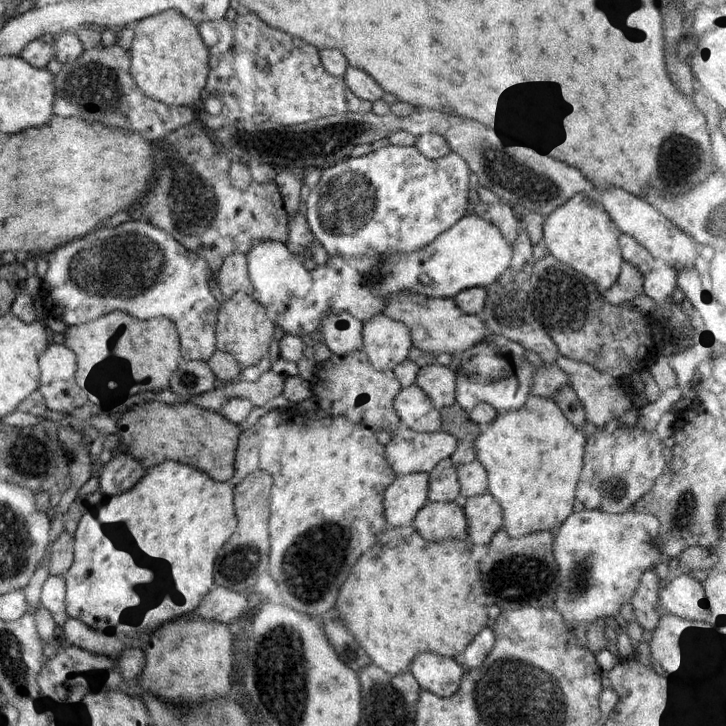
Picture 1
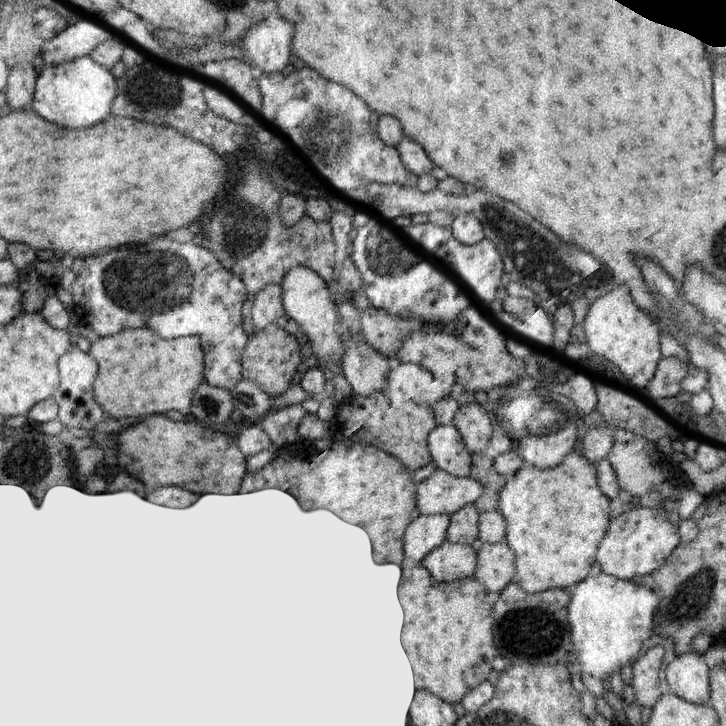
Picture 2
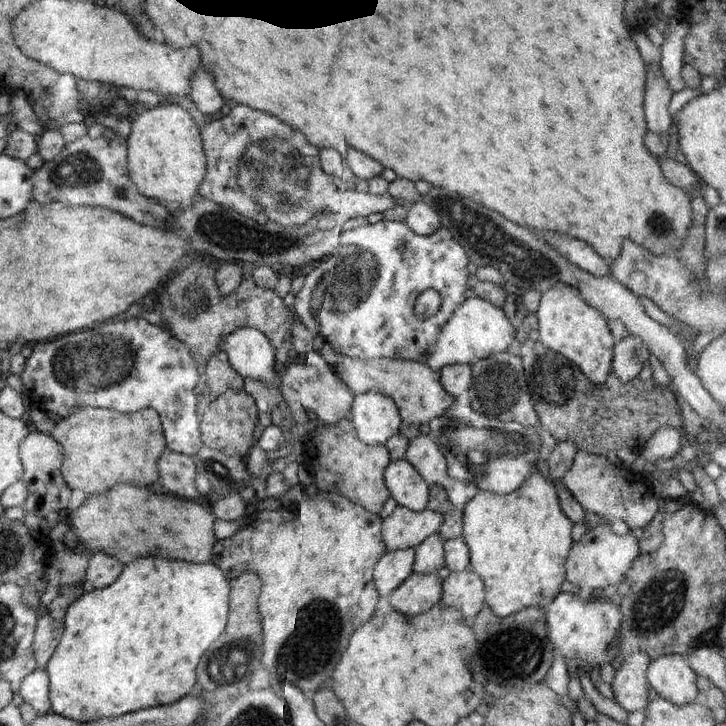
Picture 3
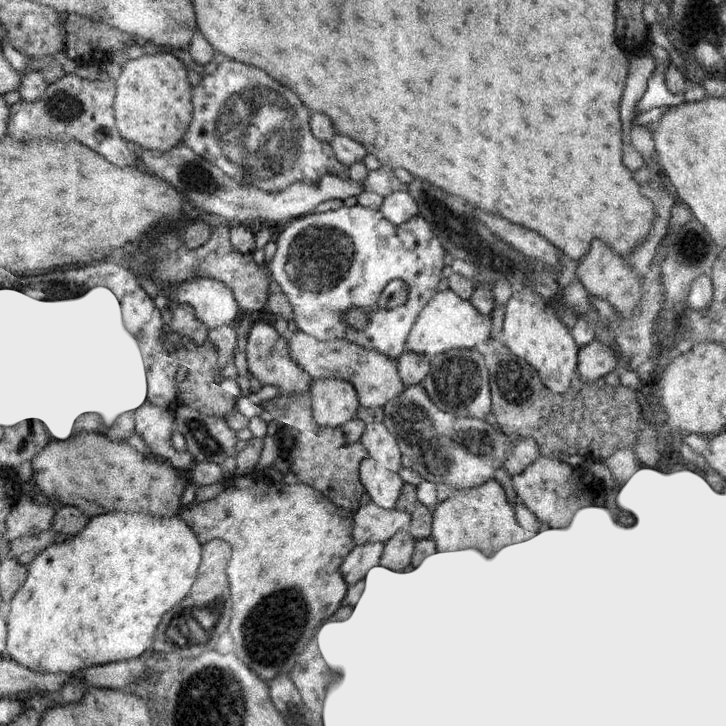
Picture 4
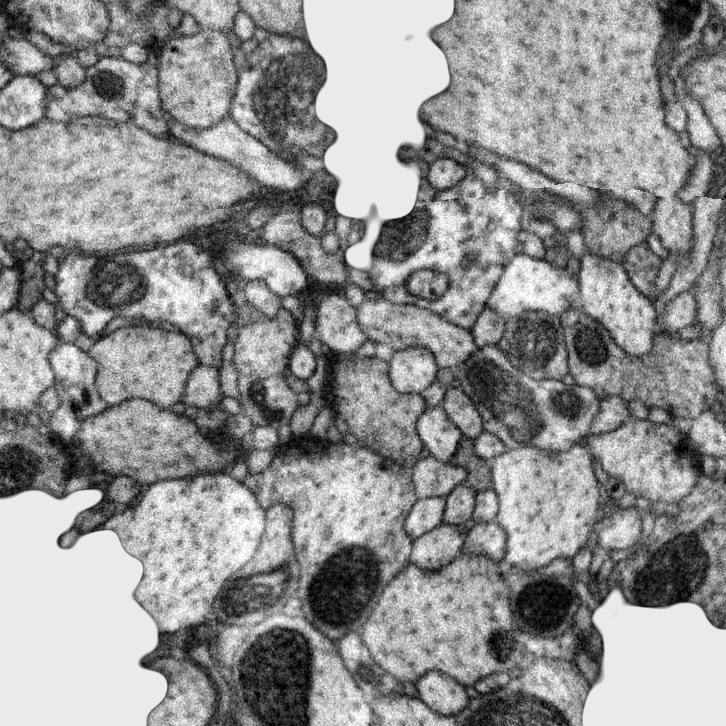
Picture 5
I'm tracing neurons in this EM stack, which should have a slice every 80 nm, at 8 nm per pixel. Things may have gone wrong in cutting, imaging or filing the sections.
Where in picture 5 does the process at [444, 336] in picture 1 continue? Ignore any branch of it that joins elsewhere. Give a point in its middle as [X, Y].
[400, 326]

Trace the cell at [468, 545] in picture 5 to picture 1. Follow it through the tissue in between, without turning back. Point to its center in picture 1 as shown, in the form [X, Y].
[485, 517]

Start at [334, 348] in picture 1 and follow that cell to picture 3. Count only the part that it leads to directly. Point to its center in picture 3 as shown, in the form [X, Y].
[316, 387]

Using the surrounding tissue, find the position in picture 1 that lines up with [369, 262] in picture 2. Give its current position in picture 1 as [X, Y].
[326, 224]

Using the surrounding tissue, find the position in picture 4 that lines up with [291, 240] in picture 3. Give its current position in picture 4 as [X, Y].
[267, 197]

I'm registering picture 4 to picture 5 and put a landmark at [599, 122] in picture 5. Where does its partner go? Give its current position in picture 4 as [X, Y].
[556, 163]

